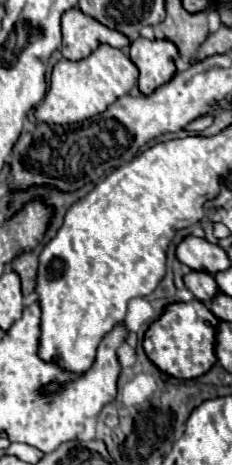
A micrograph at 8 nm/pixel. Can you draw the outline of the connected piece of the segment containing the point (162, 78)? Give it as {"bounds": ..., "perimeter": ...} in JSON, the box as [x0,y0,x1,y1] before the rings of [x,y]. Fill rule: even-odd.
{"bounds":[130,37,178,95],"perimeter":[[[138,37],[130,43],[130,59],[140,71],[138,87],[144,95],[150,95],[156,87],[170,81],[176,73],[174,55],[178,53],[176,45],[168,39],[144,39]]]}

